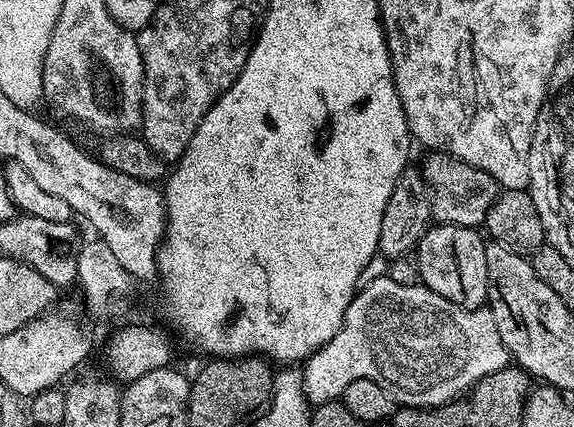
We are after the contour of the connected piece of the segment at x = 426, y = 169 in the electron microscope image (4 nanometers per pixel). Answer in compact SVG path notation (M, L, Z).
M431 153L428 156L428 159L421 163L421 170L433 196L431 214L434 222L482 228L490 207L497 201L501 192L497 180L481 168L469 165L460 159L454 159L449 154Z

